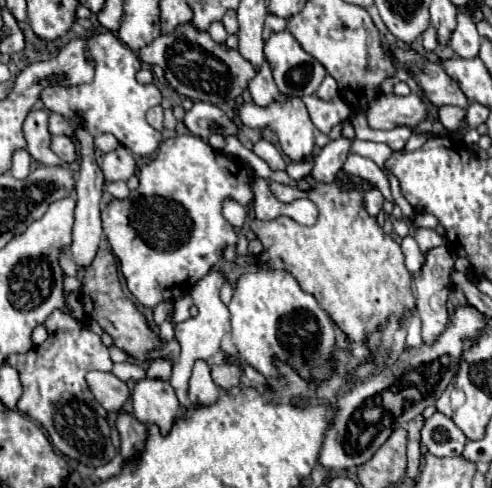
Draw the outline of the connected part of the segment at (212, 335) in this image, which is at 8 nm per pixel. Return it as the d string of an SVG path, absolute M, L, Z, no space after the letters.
M210 271L206 277L202 277L202 279L194 285L194 289L192 289L192 293L190 293L194 305L198 307L198 315L192 317L192 319L188 319L188 321L184 321L184 323L178 323L176 329L174 329L174 331L176 331L176 339L178 339L178 343L182 345L182 353L180 353L180 357L174 361L174 371L172 371L170 381L172 381L172 387L176 389L176 395L178 395L180 403L182 403L182 413L186 411L184 401L186 401L188 377L190 377L190 373L192 373L194 361L196 361L196 359L208 359L208 357L212 357L214 353L218 353L218 351L220 351L222 337L230 331L230 313L228 313L226 305L220 301L220 295L218 295L218 293L220 293L220 287L224 285L224 281L226 281L226 275L224 275L222 271Z

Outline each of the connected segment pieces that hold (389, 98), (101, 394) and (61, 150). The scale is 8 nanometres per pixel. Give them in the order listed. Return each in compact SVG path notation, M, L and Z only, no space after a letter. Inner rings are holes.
M394 93L376 97L366 109L366 119L370 129L394 129L396 125L416 127L426 117L424 101L410 93L408 97L398 97Z
M90 371L86 375L88 387L96 401L106 409L106 411L120 411L124 401L128 399L128 387L124 381L120 381L114 373L104 373L104 371Z
M54 135L52 137L52 151L64 161L70 163L76 159L76 145L68 135Z

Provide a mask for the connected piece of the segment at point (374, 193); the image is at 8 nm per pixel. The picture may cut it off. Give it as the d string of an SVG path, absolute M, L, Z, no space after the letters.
M374 185L370 191L366 191L366 195L364 195L364 203L366 203L368 213L372 213L372 215L378 215L378 213L380 213L382 203L384 203L384 197L382 197L382 193L378 191L376 185Z

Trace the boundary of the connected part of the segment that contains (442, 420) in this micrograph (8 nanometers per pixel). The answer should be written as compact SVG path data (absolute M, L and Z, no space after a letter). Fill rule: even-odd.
M440 411L426 419L426 425L422 427L422 443L436 457L462 455L466 441L466 435L454 425L454 421Z

